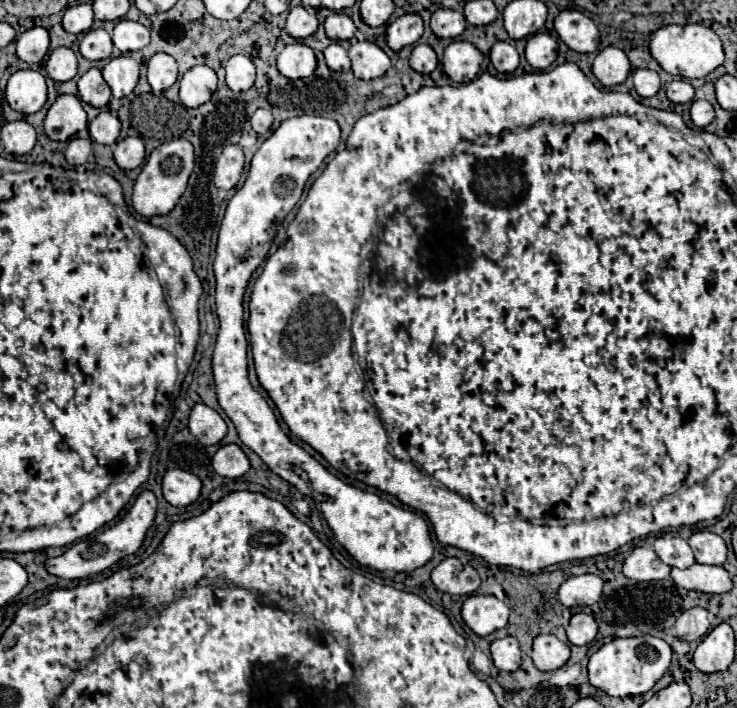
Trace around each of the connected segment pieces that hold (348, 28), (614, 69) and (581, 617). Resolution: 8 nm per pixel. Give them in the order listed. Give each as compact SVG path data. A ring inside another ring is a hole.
M330 14L324 22L324 28L326 28L326 36L334 42L340 42L340 40L350 40L354 34L356 34L356 26L354 22L346 16L346 14Z
M608 46L596 56L592 64L592 72L602 86L610 88L626 80L626 76L630 74L630 62L620 48Z
M578 612L570 618L570 624L566 628L566 634L568 640L574 644L574 646L586 646L594 640L598 632L598 626L596 626L596 620L590 616L590 614L584 614L584 612Z

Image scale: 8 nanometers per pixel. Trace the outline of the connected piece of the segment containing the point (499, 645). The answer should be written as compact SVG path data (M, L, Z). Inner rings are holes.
M506 636L506 638L502 638L502 640L494 640L492 646L490 646L490 652L492 652L494 666L496 666L498 670L514 672L514 670L520 668L522 650L520 650L520 644L518 644L516 638Z

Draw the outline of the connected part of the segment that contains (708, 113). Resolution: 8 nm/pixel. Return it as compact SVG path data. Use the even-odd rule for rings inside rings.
M694 100L692 108L690 108L690 118L692 118L694 126L706 128L714 120L714 108L712 108L712 104L706 102L706 100Z

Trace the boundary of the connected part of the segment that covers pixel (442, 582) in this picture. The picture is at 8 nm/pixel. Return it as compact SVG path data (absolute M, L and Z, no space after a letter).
M444 558L432 570L432 582L440 592L474 594L480 586L480 576L470 564L462 564L458 558Z

